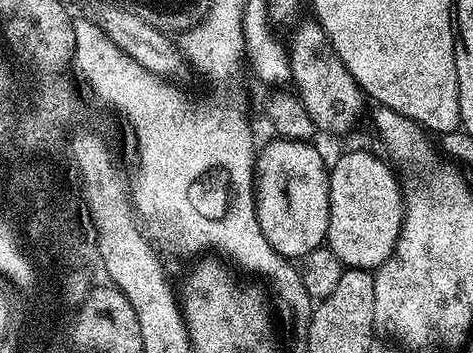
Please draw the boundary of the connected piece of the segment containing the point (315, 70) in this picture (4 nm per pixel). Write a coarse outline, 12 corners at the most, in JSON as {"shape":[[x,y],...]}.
{"shape":[[317,20],[288,40],[315,130],[346,133],[364,94]]}

